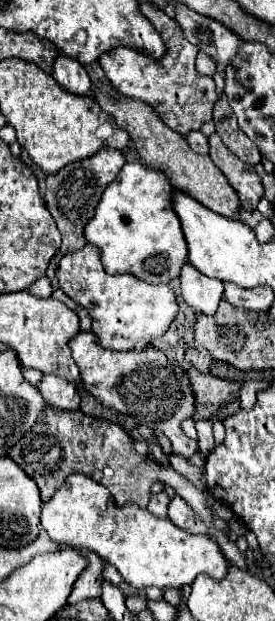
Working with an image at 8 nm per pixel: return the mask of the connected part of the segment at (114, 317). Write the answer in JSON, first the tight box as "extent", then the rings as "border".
{"extent":[56,244,178,350],"border":[[[86,244],[76,252],[64,254],[58,264],[56,278],[60,282],[60,290],[90,312],[92,332],[100,338],[104,348],[142,350],[150,346],[154,338],[166,334],[178,314],[178,302],[168,284],[146,284],[130,274],[110,276],[104,270],[94,244]]]}

